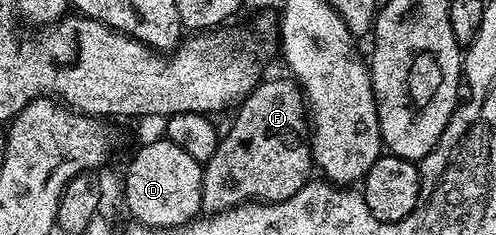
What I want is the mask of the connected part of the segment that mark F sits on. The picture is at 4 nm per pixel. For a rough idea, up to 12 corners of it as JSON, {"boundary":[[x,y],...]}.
{"boundary":[[260,82],[203,169],[202,210],[280,203],[313,171],[305,100]]}

